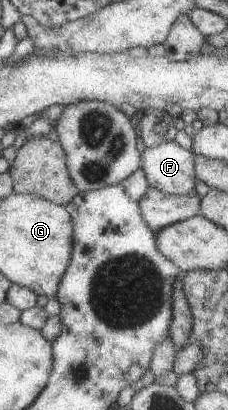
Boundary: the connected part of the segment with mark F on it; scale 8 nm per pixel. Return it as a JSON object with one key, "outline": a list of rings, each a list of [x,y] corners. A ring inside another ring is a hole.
{"outline":[[[169,140],[145,148],[140,154],[140,168],[149,186],[176,196],[195,191],[194,153],[191,150],[185,150],[174,140]]]}

